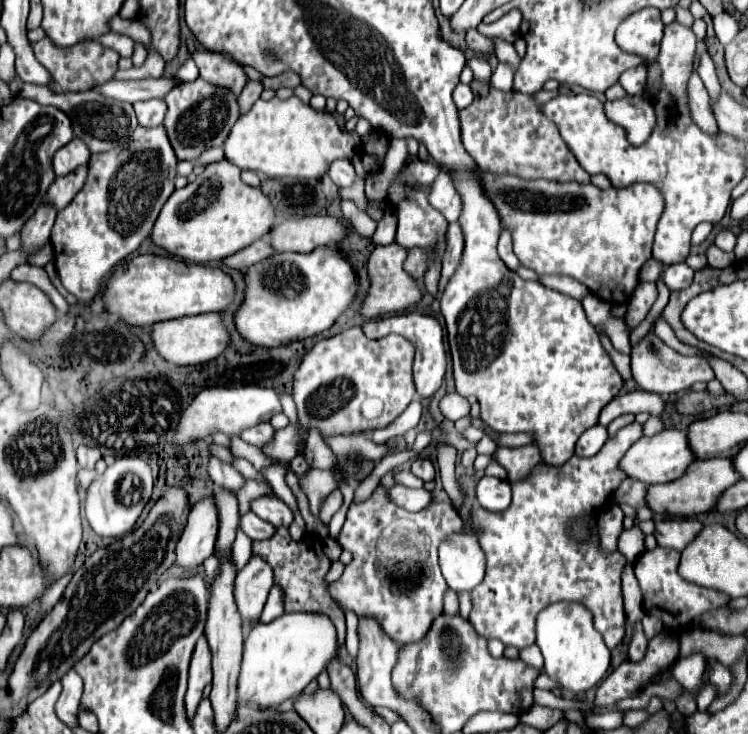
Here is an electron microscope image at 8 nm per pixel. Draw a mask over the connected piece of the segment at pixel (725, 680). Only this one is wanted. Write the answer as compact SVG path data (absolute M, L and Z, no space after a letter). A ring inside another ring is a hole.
M710 661L710 673L708 673L708 681L712 685L718 687L718 695L726 693L730 689L730 683L732 683L732 673L728 667L724 667L722 663L718 661Z

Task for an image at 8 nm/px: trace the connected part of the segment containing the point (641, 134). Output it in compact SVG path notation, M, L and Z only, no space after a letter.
M624 97L618 101L606 101L606 117L626 129L626 137L632 145L640 145L648 139L656 127L656 113L644 97Z

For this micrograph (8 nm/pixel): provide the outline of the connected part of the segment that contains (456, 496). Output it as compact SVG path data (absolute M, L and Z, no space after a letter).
M438 443L436 445L436 453L438 453L438 467L440 467L440 477L444 483L446 493L452 497L452 503L456 507L462 505L462 491L460 485L456 483L454 477L454 467L456 467L456 447L448 445L448 443Z

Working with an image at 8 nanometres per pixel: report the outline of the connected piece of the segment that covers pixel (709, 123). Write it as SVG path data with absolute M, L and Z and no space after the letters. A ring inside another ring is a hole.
M693 70L688 81L688 105L690 105L690 117L692 121L708 135L716 137L720 131L718 131L718 125L716 125L716 119L710 111L710 99L708 99L708 91L702 83L702 79L698 77L698 73Z

